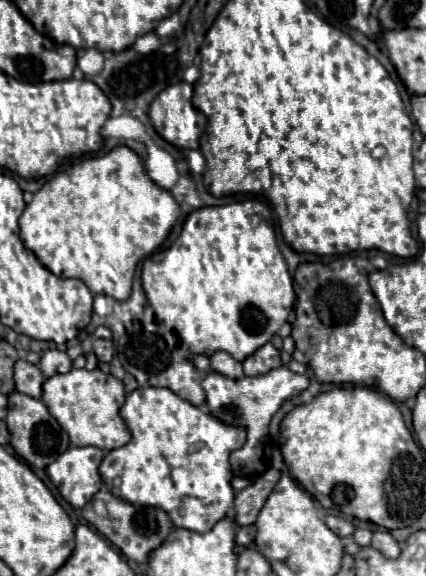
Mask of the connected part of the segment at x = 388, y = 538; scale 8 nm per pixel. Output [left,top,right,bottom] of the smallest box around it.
[372,531,400,557]

